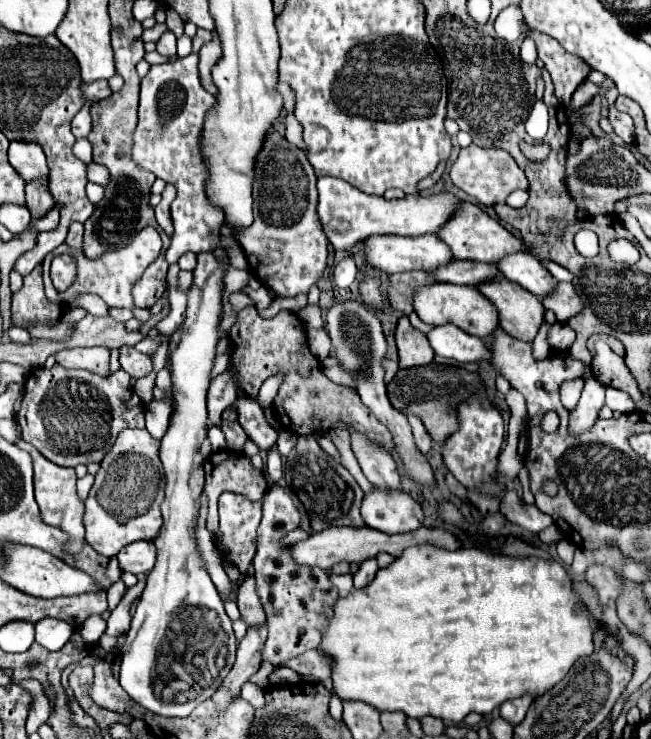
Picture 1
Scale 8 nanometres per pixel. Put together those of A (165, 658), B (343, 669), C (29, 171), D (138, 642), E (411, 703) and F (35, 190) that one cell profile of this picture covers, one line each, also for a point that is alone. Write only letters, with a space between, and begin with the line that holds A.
A D
B E
C
F

